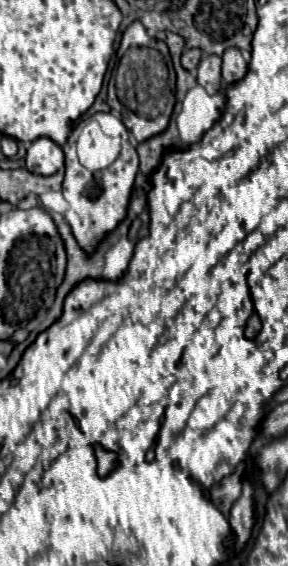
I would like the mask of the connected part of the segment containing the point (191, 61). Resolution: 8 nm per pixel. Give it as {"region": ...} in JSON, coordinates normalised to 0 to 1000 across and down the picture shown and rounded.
{"region":[[[646,88],[639,95],[632,95],[632,120],[639,124],[653,124],[653,127],[667,127],[667,124],[681,124],[681,117],[688,117],[688,110],[694,110],[694,99],[701,99],[701,92],[694,88]]]}

